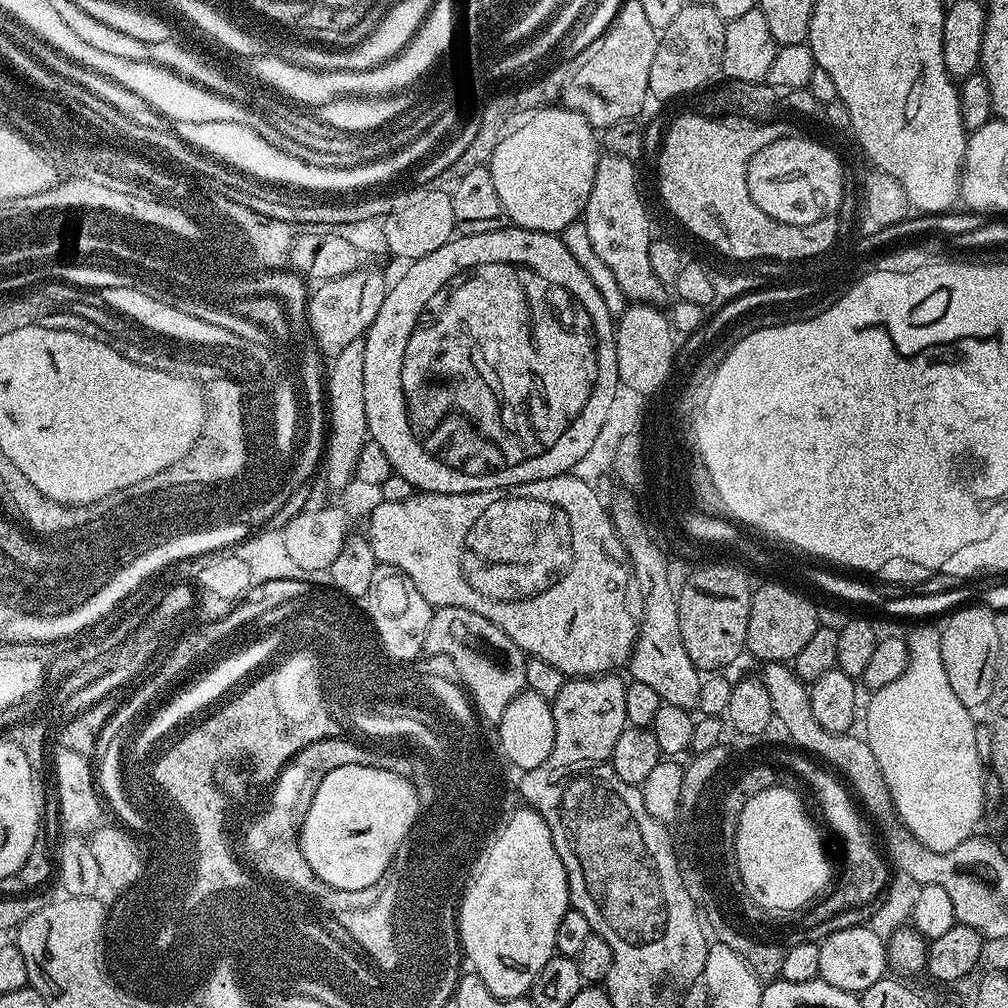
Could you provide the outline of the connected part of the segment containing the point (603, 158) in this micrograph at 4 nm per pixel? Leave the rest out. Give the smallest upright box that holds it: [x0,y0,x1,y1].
[582,154,666,302]

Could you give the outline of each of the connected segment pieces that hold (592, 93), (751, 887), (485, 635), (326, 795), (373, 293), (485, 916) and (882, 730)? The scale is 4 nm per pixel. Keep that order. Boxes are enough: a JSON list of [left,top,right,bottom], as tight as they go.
[[560,6,658,130],[734,786,832,914],[424,606,528,722],[300,766,421,893],[306,266,390,357],[460,807,569,1000],[863,627,986,852]]

